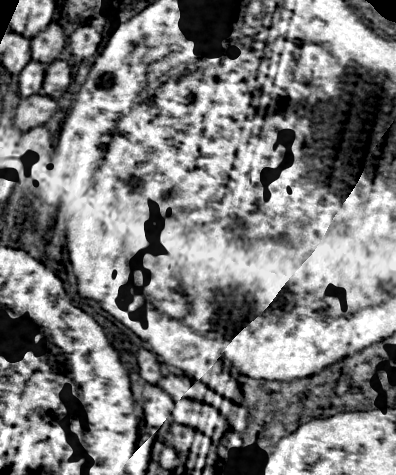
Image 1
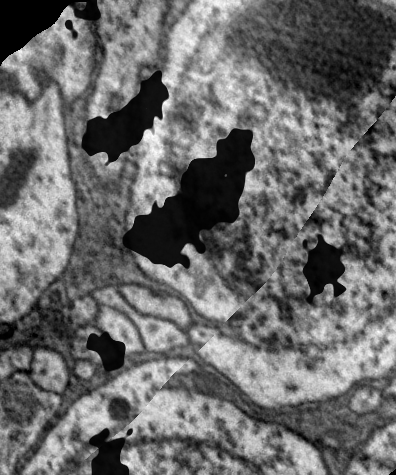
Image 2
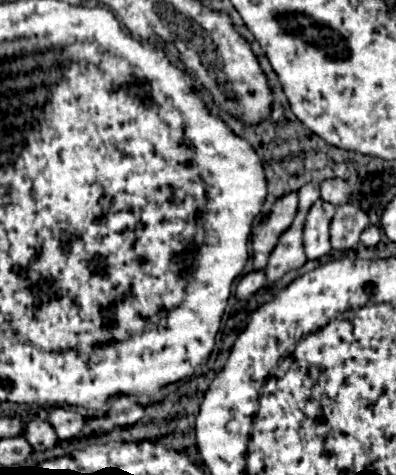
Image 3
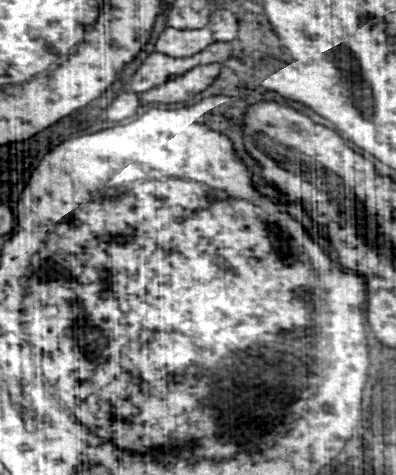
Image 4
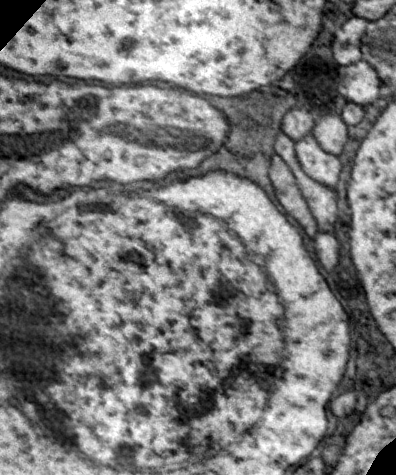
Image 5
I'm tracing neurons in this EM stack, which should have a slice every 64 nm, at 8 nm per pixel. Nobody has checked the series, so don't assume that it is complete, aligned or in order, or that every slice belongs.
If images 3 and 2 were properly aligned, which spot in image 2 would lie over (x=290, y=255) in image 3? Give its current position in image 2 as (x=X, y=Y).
(x=164, y=336)

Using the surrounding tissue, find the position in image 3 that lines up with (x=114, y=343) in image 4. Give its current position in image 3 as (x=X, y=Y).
(x=35, y=255)

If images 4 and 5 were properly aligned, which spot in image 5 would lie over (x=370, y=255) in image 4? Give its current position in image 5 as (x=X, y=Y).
(x=27, y=160)

